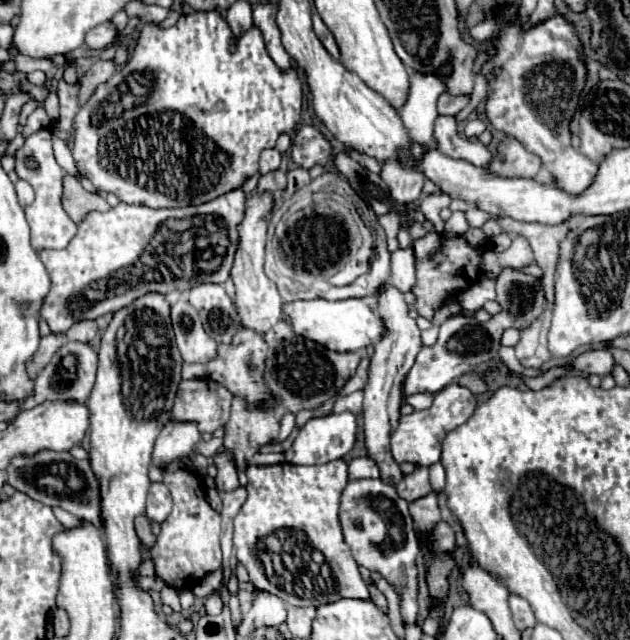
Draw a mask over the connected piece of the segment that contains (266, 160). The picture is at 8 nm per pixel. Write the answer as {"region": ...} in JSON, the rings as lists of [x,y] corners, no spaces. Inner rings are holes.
{"region":[[[273,147],[273,149],[265,149],[261,153],[261,159],[259,159],[259,173],[267,173],[267,171],[273,171],[277,169],[281,163],[281,153]]]}

